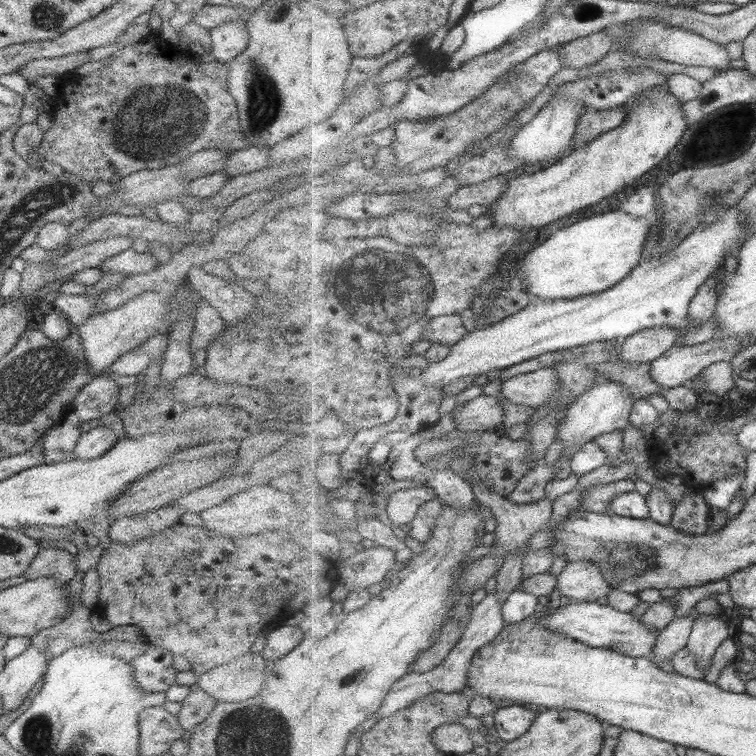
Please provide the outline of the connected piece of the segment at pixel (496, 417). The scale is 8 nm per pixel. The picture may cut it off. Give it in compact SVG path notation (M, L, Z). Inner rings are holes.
M486 394L457 406L454 413L456 429L464 432L495 433L504 428L506 418L506 408L500 397Z

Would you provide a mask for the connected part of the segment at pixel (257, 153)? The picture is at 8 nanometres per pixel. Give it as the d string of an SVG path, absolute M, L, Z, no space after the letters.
M250 146L244 150L231 151L226 157L224 172L230 177L239 174L250 174L255 170L262 170L266 166L270 155L268 146Z

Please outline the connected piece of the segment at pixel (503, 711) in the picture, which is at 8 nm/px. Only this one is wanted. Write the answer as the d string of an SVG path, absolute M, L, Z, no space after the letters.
M526 705L502 707L494 712L496 731L504 741L515 741L527 735L539 717Z

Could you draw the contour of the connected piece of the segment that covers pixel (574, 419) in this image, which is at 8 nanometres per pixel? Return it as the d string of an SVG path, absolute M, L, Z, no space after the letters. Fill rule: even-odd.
M611 377L608 380L596 380L596 384L568 408L567 416L559 428L559 438L566 448L576 446L576 444L585 445L593 442L594 438L598 438L602 434L620 429L627 430L632 426L631 414L638 398L630 394L632 389L630 391L625 386L626 384L617 382Z

